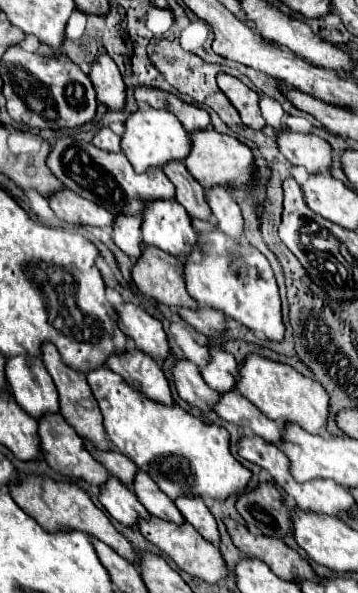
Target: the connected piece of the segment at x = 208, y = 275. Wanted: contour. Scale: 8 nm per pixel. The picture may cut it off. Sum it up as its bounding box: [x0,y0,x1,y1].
[184,229,284,341]

